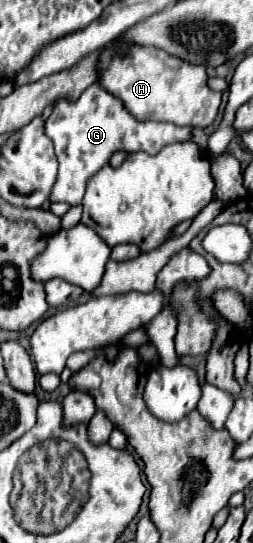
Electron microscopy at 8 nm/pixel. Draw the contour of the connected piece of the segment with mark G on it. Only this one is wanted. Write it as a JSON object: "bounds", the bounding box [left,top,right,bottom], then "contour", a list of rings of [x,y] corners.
{"bounds":[44,82,192,206],"contour":[[[94,82],[88,90],[82,92],[78,100],[56,102],[50,118],[44,124],[44,132],[54,142],[54,150],[60,162],[58,180],[52,188],[50,202],[66,202],[70,206],[78,206],[82,204],[88,180],[104,164],[108,164],[112,152],[144,150],[148,154],[158,154],[166,144],[190,140],[192,128],[178,128],[164,122],[140,122],[124,108],[116,96],[108,94],[98,82]]]}

